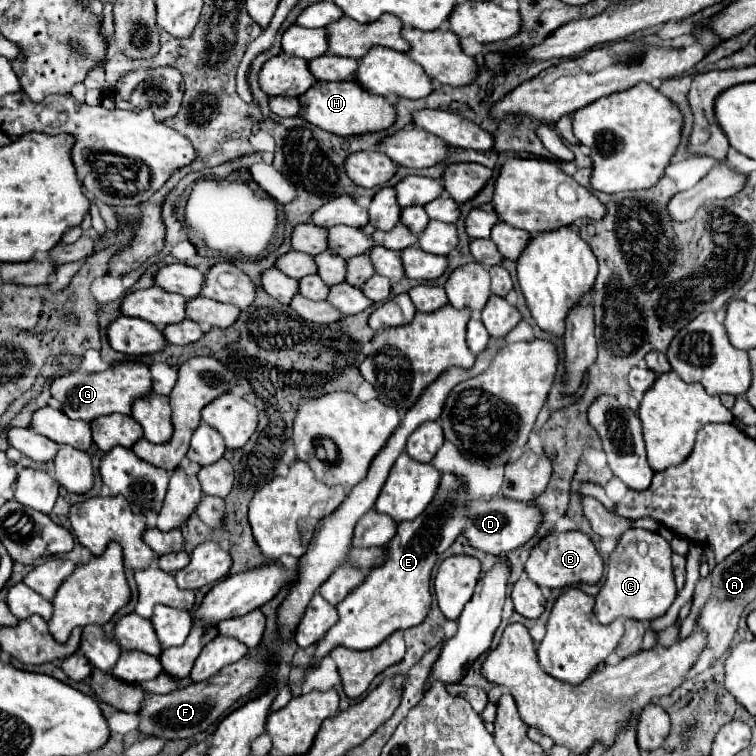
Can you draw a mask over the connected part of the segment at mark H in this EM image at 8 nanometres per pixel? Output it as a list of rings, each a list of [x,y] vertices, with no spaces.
[[[318,82],[310,88],[310,92],[306,92],[306,96],[300,96],[300,100],[300,116],[304,120],[310,120],[310,124],[344,138],[382,132],[396,122],[396,108],[384,96],[366,92],[358,82]]]

